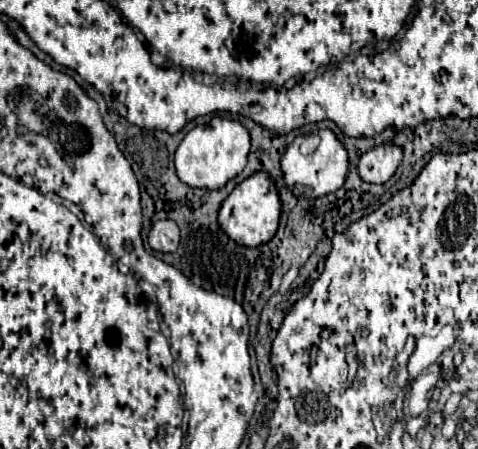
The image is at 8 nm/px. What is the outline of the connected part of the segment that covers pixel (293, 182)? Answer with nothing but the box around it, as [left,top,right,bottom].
[280,128,348,198]

